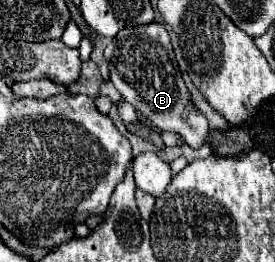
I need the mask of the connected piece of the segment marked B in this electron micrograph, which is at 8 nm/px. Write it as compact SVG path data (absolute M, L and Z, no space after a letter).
M148 23L142 27L126 27L122 29L114 41L104 51L108 63L110 63L110 81L112 85L122 93L124 101L132 103L134 109L144 115L156 129L160 131L172 131L184 137L184 141L190 147L200 147L208 139L208 119L198 111L198 107L192 103L192 97L184 85L182 73L178 69L178 63L174 59L174 51L170 45L170 35L160 23Z

